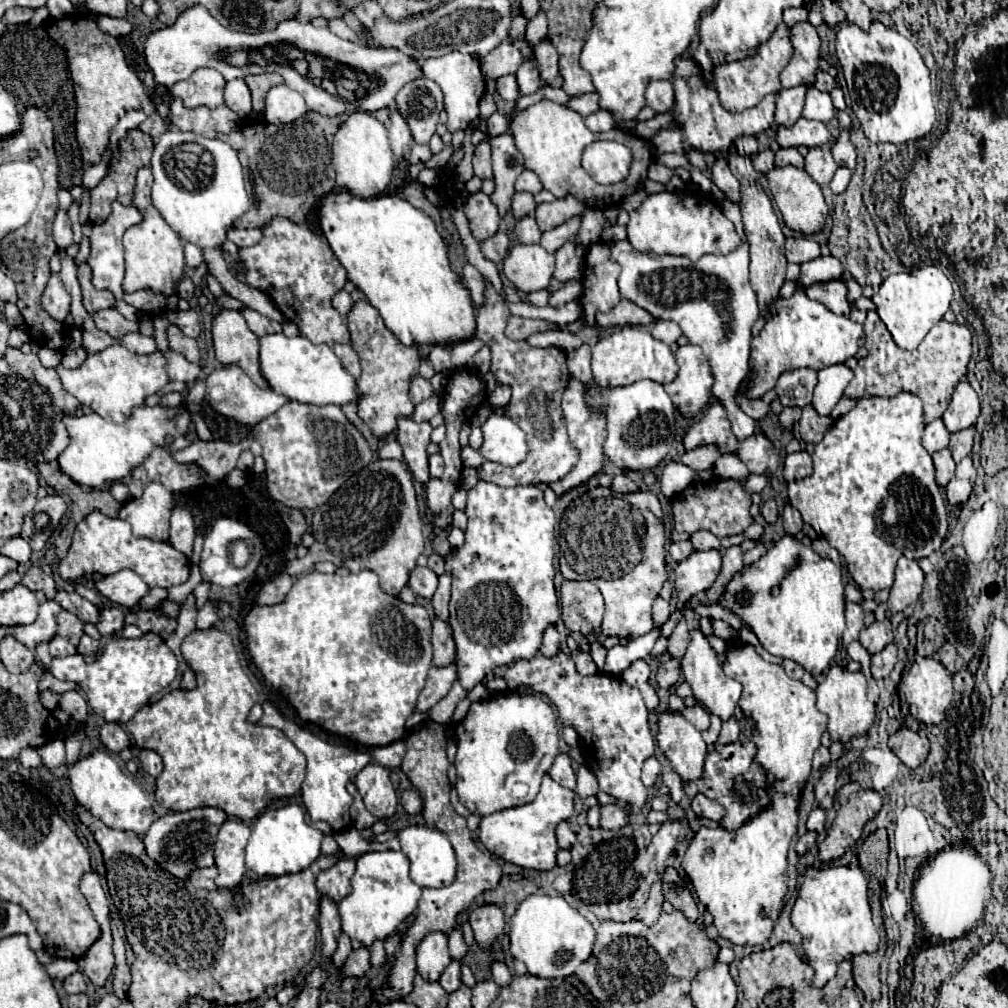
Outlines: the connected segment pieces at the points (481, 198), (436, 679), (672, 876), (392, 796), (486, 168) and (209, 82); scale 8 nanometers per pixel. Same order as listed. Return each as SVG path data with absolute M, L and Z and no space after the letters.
M484 192L468 196L468 200L464 202L464 214L468 218L470 232L478 242L484 242L486 238L498 232L498 210Z
M456 662L448 664L448 666L432 666L428 672L428 680L424 690L420 692L418 704L416 704L416 712L426 712L430 710L440 698L444 698L448 694L448 690L452 688L452 682L456 680Z
M672 866L666 868L662 884L664 884L664 898L668 902L672 902L672 906L676 910L682 910L690 922L696 922L696 918L698 918L696 902L694 902L694 898L690 894L688 884L678 876L678 872Z
M368 764L360 774L356 776L356 788L364 798L364 804L370 814L374 814L378 820L390 818L396 812L398 796L396 788L390 780L390 770L384 766Z
M486 142L478 144L474 150L474 174L482 180L492 178L492 160L490 160L490 146Z
M200 68L190 78L178 82L170 94L182 98L188 108L218 108L224 104L224 86L226 80L218 70Z

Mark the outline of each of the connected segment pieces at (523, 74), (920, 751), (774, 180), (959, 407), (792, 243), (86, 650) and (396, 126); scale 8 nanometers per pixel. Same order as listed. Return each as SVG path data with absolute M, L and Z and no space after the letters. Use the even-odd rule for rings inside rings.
M528 58L528 60L522 60L518 72L516 72L516 78L518 78L518 86L520 86L520 94L534 94L536 90L544 88L546 82L542 80L540 76L540 70L538 70L538 62L536 58Z
M900 728L898 732L894 732L888 740L888 746L908 768L920 766L926 760L928 748L930 748L928 738L922 738L920 734L908 728Z
M794 166L772 168L766 174L766 180L768 180L768 188L774 196L774 202L790 230L800 232L800 234L814 234L814 232L822 230L824 220L828 216L828 206L824 202L820 186L804 170L796 170Z
M962 380L956 386L956 390L952 394L952 402L948 404L948 408L942 416L944 426L948 428L950 434L956 434L960 430L974 426L978 414L980 414L980 400L978 400L976 392L972 390L972 386L968 384L968 380Z
M796 236L796 238L786 238L786 258L788 262L808 262L820 256L820 246L814 240L808 240L804 236Z
M84 634L84 636L80 638L80 644L78 644L78 652L80 652L80 654L88 656L88 654L98 652L98 648L100 648L100 642L94 640L94 638L90 638L88 634Z
M390 110L390 144L396 158L402 158L404 152L408 152L412 144L412 132L404 120L404 116L398 110Z

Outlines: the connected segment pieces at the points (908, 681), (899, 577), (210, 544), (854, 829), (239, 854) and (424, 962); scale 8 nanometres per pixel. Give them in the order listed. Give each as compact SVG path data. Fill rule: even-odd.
M918 658L912 668L902 676L900 692L906 696L910 714L924 724L940 724L946 718L946 708L952 702L952 674L936 658Z
M902 556L896 566L894 584L890 588L888 598L888 608L892 610L892 614L904 612L908 606L916 604L922 592L922 584L924 584L924 572L920 570L918 562Z
M220 518L216 520L214 528L210 530L210 534L206 536L204 540L204 548L202 548L202 554L200 554L200 572L202 572L202 580L208 582L208 584L218 584L218 586L236 586L240 584L242 580L250 580L260 564L260 558L262 558L262 552L260 552L260 540L256 536L254 530L250 530L248 526L244 526L242 522L236 522L232 518ZM236 540L244 540L250 548L252 548L252 560L248 560L248 564L244 568L236 568L232 564L232 556L230 556L230 548Z
M850 782L838 792L838 812L828 830L828 836L818 846L820 860L830 862L840 858L862 834L864 824L878 814L882 808L882 798L874 790L860 788L858 782Z
M226 820L220 826L214 842L214 860L218 868L216 886L232 888L244 878L244 846L250 838L250 828L240 820Z
M430 932L416 948L416 970L426 982L436 982L444 968L452 962L448 952L448 936L444 932Z

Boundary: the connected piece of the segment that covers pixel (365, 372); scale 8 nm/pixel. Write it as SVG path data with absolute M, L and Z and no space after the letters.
M366 300L354 302L348 312L348 328L352 336L352 346L360 354L362 376L360 390L364 390L364 398L358 402L358 416L370 426L374 436L382 438L396 430L398 416L412 416L414 404L410 400L410 382L418 376L418 366L422 362L420 346L404 346L398 338L384 326L378 310L372 308Z

